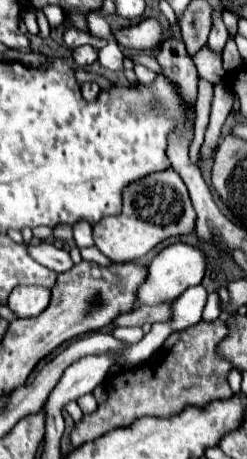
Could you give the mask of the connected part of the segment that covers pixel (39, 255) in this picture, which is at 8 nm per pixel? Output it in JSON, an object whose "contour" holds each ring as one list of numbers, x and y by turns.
{"contour":[[40,242,36,246,26,244,26,246,28,246,28,252,32,254,32,258,36,262,40,262,42,266,48,266,56,274,66,272,66,270,70,270,74,266,70,254,64,248,56,248,54,244,48,244,48,242]]}

